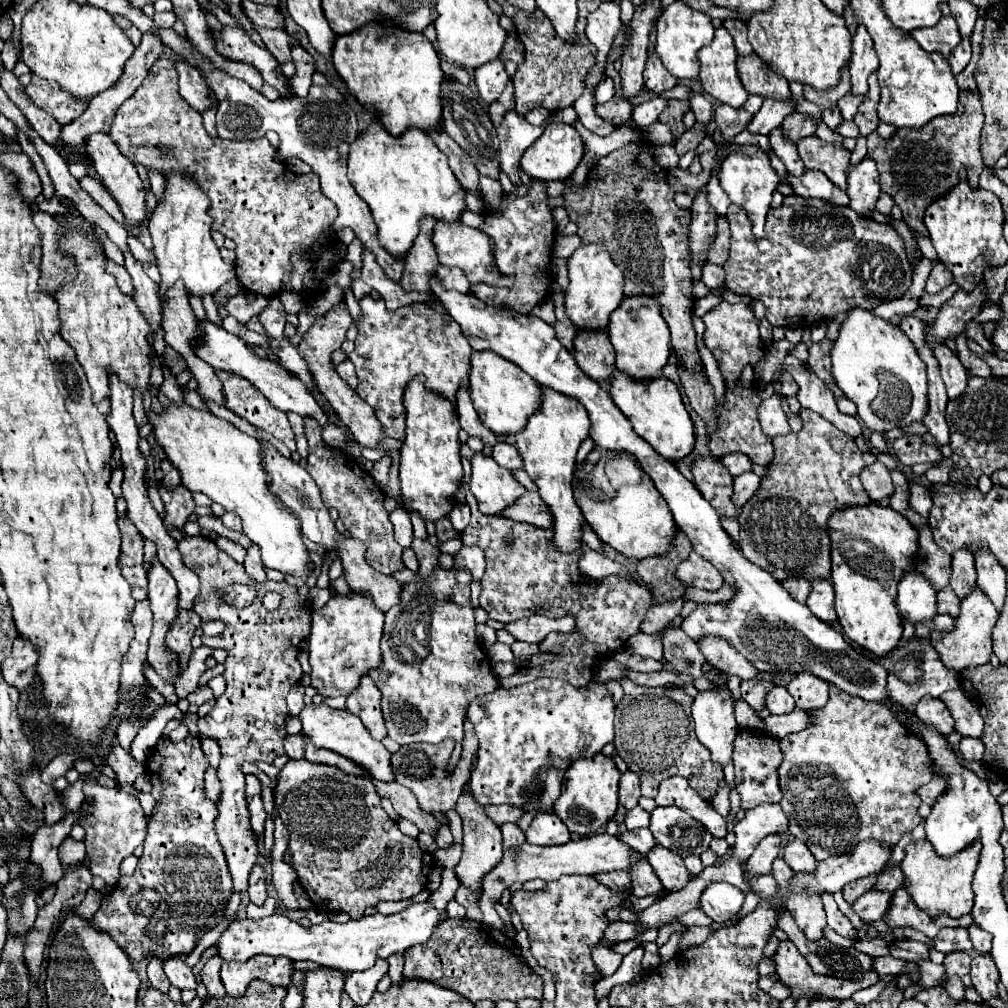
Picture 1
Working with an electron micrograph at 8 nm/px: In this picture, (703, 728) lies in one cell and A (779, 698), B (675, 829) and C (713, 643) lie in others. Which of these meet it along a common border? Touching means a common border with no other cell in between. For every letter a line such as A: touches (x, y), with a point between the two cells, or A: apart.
A: apart
B: apart
C: touches (725, 673)

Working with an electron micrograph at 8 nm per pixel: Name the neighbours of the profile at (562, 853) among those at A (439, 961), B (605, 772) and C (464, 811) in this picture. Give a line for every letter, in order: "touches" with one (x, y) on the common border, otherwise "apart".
A: touches (491, 926)
B: touches (592, 834)
C: touches (492, 868)

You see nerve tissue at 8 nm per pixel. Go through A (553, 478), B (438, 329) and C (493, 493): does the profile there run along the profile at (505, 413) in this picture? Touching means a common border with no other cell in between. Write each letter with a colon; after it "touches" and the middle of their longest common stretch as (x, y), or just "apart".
A: touches (528, 418)
B: touches (470, 369)
C: apart

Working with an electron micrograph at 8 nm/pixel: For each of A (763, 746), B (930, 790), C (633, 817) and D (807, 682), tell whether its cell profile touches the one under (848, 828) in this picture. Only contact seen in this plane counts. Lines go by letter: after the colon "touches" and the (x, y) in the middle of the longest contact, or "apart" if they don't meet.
A: touches (777, 771)
B: touches (920, 786)
C: apart
D: touches (826, 702)

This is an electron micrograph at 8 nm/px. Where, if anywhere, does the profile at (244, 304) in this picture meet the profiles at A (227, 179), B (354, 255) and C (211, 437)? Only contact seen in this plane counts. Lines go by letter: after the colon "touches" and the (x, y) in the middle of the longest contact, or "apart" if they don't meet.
A: touches (257, 293)
B: apart
C: apart

